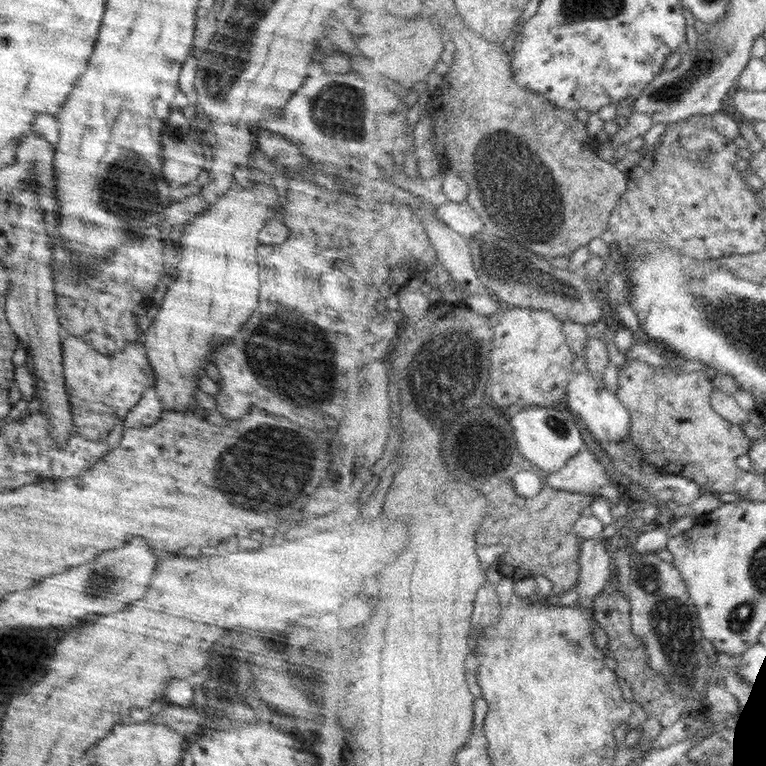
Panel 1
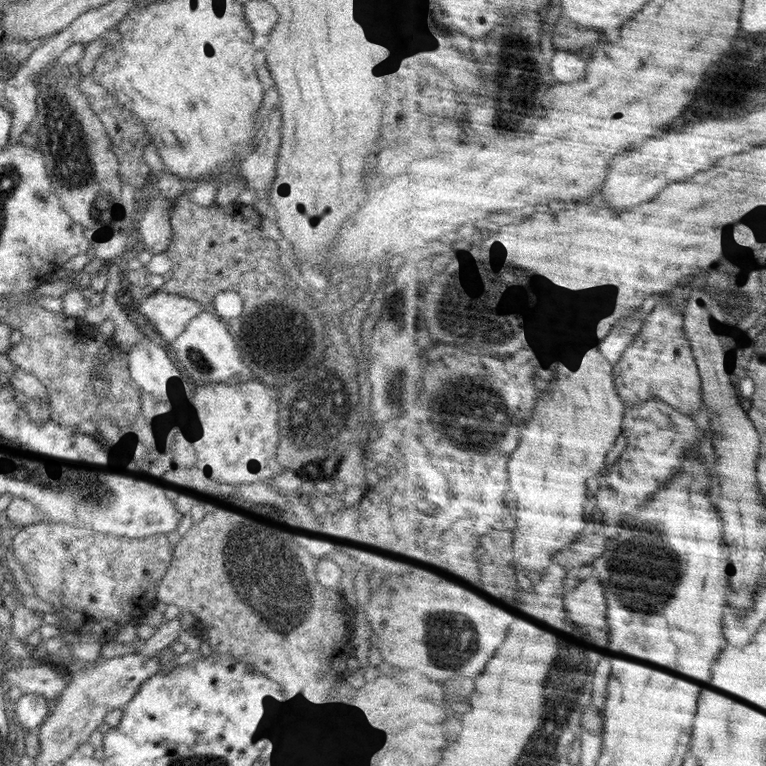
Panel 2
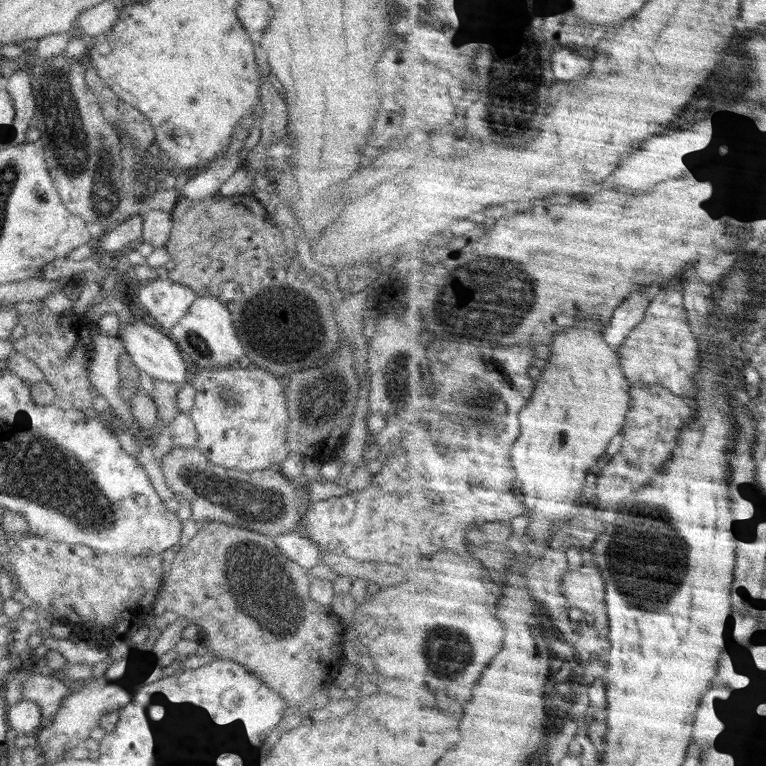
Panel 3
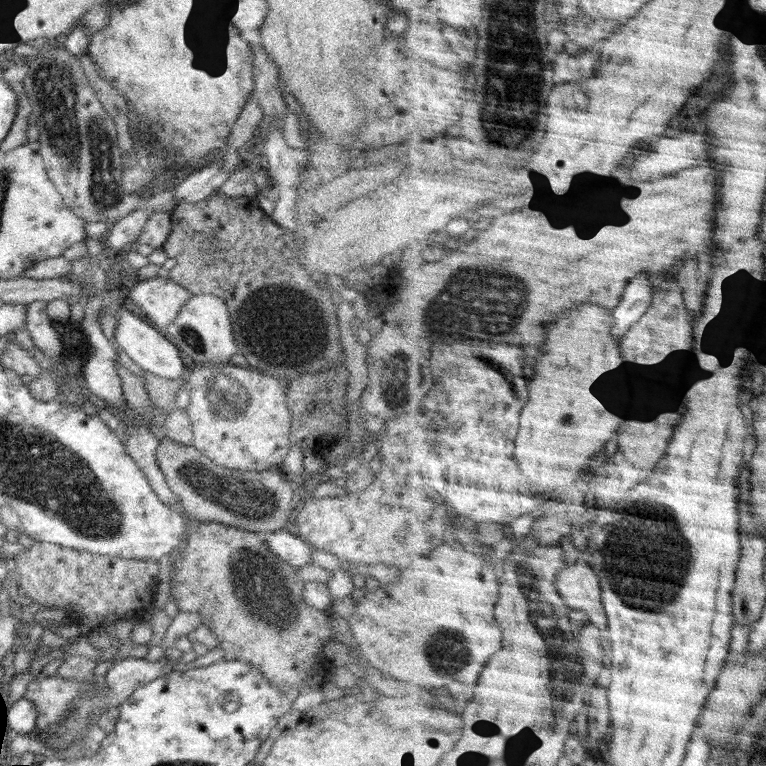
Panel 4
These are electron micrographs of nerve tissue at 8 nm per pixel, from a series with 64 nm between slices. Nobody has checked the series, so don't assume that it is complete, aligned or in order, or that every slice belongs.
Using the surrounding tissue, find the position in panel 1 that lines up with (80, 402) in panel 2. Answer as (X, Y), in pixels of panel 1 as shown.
(682, 395)

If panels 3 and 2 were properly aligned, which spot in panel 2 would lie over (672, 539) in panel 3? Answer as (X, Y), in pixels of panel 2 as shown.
(667, 552)

